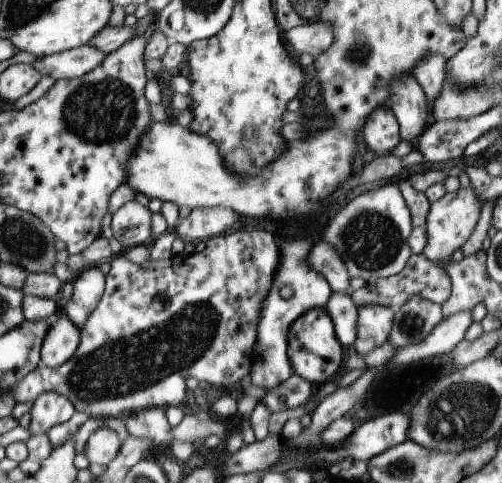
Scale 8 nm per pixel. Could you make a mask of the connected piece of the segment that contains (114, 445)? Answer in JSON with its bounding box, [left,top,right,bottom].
[85,427,121,465]

